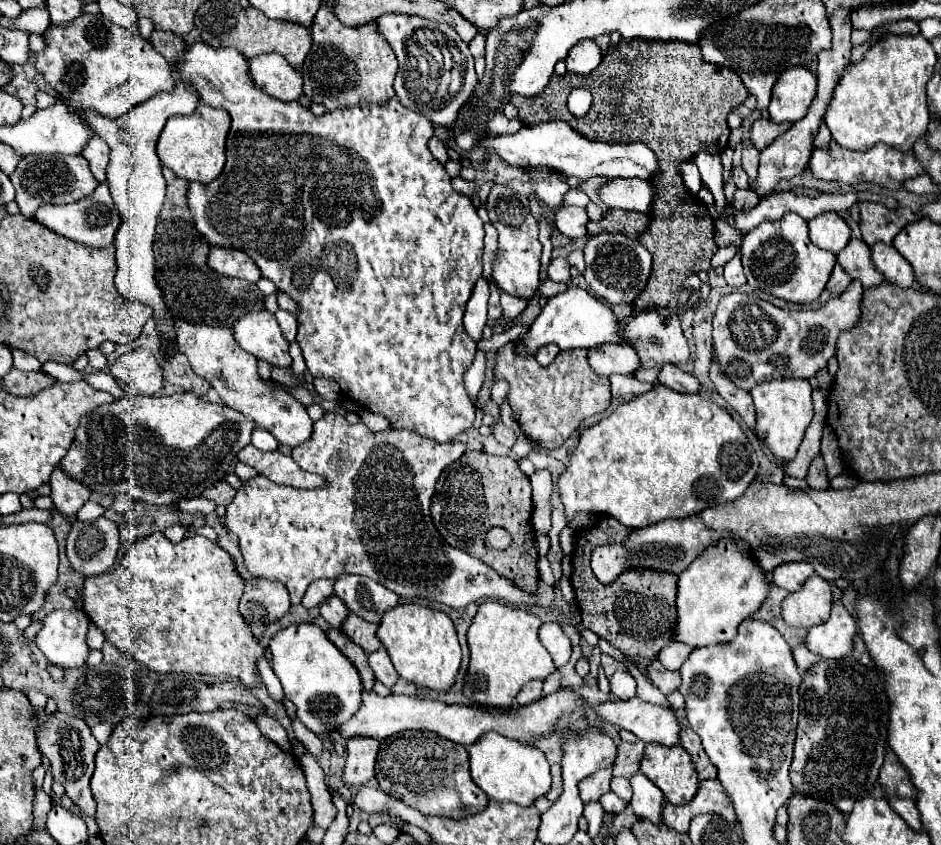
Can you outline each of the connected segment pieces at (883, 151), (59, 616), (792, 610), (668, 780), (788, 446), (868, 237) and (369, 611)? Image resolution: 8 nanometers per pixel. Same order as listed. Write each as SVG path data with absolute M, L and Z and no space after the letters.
M834 140L830 142L830 148L828 150L814 148L808 168L820 180L838 180L838 182L846 182L846 184L876 182L876 184L886 186L886 188L892 188L892 190L900 188L902 180L914 178L918 174L924 174L922 166L916 162L916 158L914 158L912 152L902 154L902 152L890 148L890 146L884 146L884 144L876 144L874 148L870 148L866 152L852 152L852 150L840 148Z
M54 610L42 620L42 624L42 630L36 634L36 646L42 650L50 664L56 664L60 668L80 668L86 664L90 652L86 644L90 620L82 610Z
M818 574L810 576L808 582L796 590L796 592L790 592L784 602L782 602L782 618L788 626L792 628L810 628L810 626L818 626L820 622L826 622L828 620L828 614L830 614L830 606L832 606L832 590L830 590L830 584L820 578Z
M646 744L640 770L662 790L670 804L686 804L698 790L696 766L692 766L682 746Z
M772 380L768 384L760 384L750 390L756 406L756 428L758 436L770 446L770 450L782 458L782 460L792 460L802 444L804 432L814 416L812 412L812 386L808 380Z
M876 202L860 204L860 230L868 246L874 246L876 242L892 244L894 236L904 226L916 220L918 220L918 214L914 214L910 208L904 208L904 206L888 210L886 206L876 204Z
M340 576L334 584L334 594L344 600L350 612L368 622L380 622L382 614L398 604L398 596L392 590L366 576Z

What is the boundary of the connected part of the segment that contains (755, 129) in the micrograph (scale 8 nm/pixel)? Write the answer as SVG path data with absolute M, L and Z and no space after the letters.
M758 118L754 124L752 124L752 130L750 130L750 140L754 144L756 150L764 150L766 146L770 146L774 142L774 138L778 138L780 134L784 134L786 130L790 130L792 124L774 124L770 120L764 120L764 118Z

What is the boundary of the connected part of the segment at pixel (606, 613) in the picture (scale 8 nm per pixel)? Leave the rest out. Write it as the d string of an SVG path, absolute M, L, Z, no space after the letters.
M606 514L600 516L594 526L584 528L584 530L576 530L576 548L572 552L572 574L570 574L570 580L572 580L572 588L576 592L576 604L580 608L584 628L592 630L594 634L598 634L600 638L610 642L616 650L620 650L622 654L630 656L638 664L638 670L648 678L648 672L644 670L644 666L648 666L648 662L656 660L656 654L660 654L660 650L672 642L672 628L676 628L678 576L676 574L668 574L668 572L656 572L656 570L626 570L626 572L622 572L618 576L618 580L612 586L600 584L596 580L594 572L590 570L590 554L592 554L592 550L596 546L604 546L604 544L624 544L628 534L630 534L630 530L626 526L622 526L612 516L606 516Z

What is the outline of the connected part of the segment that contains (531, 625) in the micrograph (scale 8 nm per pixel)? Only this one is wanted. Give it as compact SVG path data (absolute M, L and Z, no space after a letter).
M482 602L470 628L470 664L468 676L464 678L464 696L480 706L510 708L516 694L530 680L544 680L552 674L554 662L546 648L538 640L540 620L520 608L510 608L500 602Z

